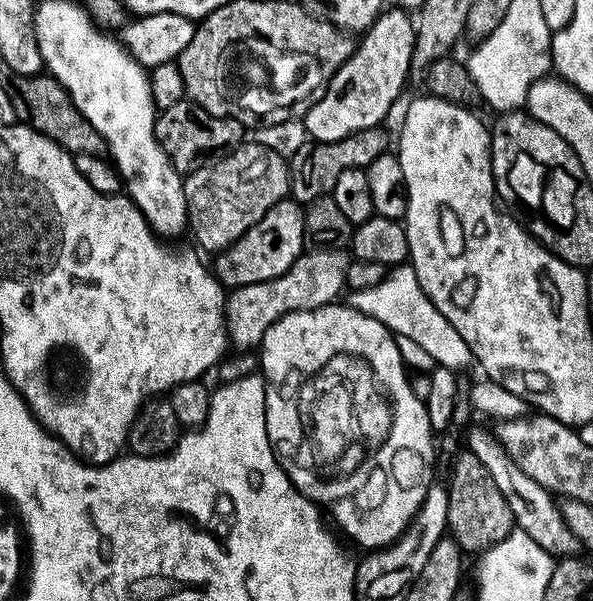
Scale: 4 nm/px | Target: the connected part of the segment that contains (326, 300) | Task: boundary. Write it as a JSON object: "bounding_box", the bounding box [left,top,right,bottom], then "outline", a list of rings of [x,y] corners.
{"bounding_box":[225,250,350,349],"outline":[[[305,250],[298,256],[297,261],[279,278],[271,278],[267,282],[255,282],[251,286],[239,286],[232,289],[225,297],[225,330],[230,345],[237,348],[256,349],[261,343],[263,334],[279,318],[289,312],[302,312],[308,308],[322,308],[325,304],[332,304],[345,288],[345,271],[350,257],[344,251],[335,250]]]}

